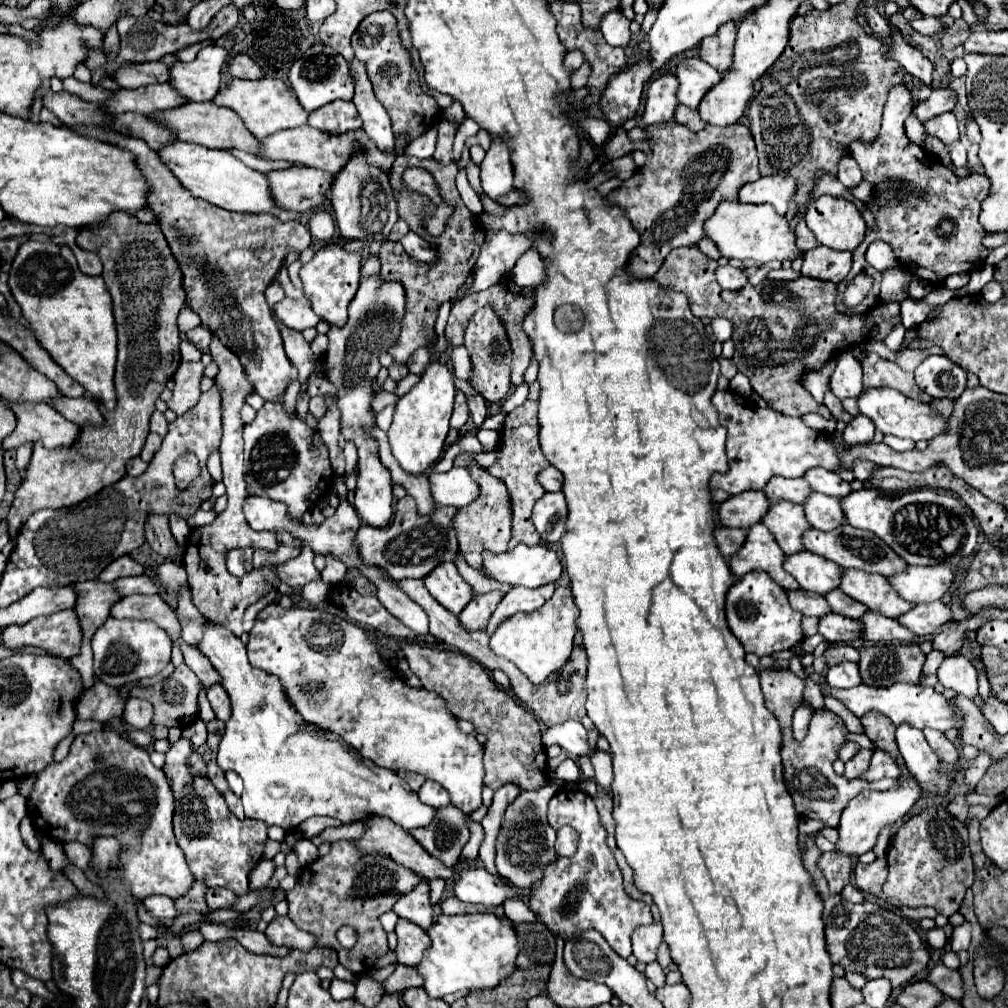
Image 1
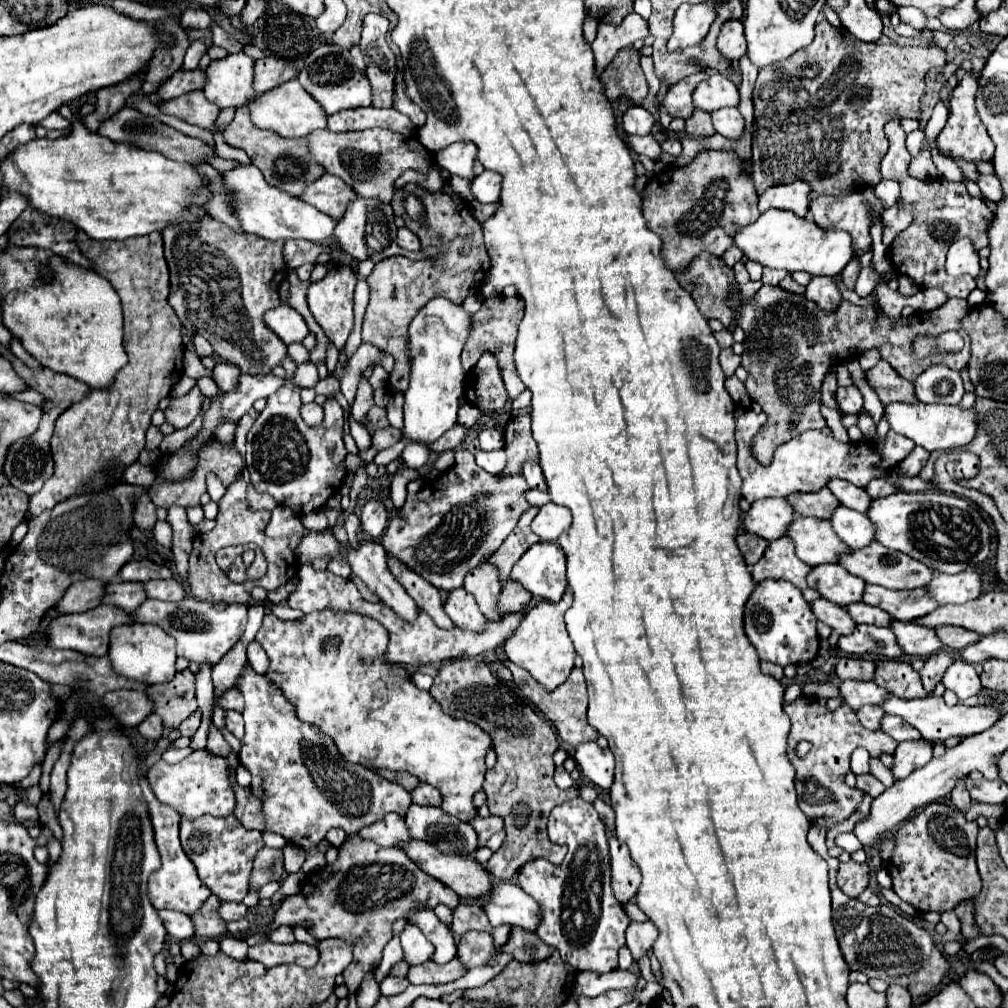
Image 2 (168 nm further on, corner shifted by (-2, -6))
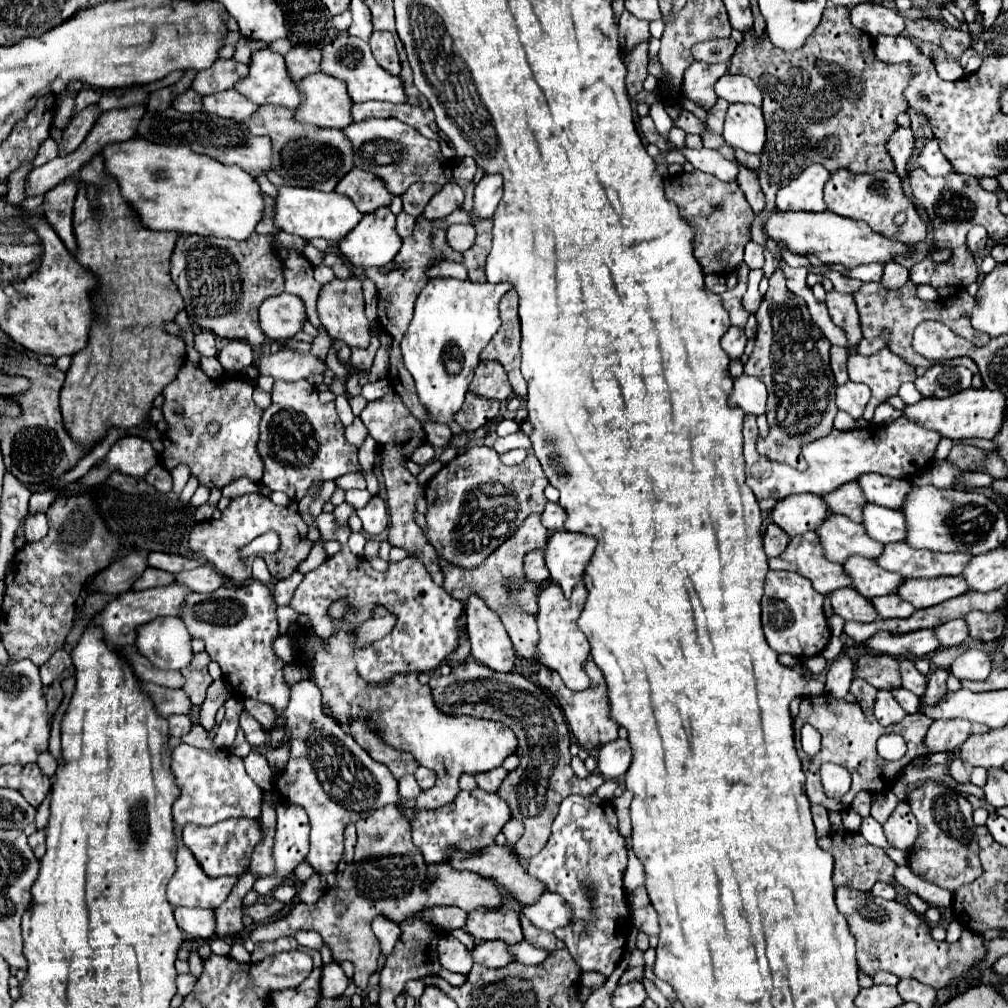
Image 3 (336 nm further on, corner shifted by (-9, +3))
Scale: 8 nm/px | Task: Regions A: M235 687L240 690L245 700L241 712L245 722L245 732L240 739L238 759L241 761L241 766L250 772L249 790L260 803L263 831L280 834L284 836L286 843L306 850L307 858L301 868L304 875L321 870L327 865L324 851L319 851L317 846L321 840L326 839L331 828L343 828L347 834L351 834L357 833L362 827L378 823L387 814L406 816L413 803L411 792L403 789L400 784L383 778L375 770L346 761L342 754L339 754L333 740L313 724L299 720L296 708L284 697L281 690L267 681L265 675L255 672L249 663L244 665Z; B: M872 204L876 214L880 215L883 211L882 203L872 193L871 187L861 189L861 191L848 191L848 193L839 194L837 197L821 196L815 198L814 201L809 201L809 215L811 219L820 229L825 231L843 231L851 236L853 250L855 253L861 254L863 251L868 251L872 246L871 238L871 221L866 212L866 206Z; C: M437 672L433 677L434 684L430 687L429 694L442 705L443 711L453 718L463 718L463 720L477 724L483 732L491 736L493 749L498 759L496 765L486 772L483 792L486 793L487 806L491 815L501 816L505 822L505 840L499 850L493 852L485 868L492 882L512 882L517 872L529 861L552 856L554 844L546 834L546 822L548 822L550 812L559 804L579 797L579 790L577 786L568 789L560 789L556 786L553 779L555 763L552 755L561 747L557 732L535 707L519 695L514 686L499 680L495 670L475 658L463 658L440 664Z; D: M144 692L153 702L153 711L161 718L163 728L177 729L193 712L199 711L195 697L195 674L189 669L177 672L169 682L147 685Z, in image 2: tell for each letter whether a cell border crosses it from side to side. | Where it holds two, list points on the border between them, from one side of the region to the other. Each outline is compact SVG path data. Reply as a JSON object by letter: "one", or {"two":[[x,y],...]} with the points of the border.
{"A":"one","B":"one","C":"one","D":"one"}

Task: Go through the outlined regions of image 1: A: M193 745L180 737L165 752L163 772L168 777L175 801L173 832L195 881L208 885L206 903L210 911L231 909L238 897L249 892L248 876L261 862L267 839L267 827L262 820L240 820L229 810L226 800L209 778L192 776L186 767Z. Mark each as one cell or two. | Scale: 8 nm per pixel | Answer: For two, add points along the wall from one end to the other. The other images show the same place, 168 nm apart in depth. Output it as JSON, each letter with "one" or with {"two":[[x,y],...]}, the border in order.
{"A":{"two":[[208,887],[225,887],[239,895]]}}

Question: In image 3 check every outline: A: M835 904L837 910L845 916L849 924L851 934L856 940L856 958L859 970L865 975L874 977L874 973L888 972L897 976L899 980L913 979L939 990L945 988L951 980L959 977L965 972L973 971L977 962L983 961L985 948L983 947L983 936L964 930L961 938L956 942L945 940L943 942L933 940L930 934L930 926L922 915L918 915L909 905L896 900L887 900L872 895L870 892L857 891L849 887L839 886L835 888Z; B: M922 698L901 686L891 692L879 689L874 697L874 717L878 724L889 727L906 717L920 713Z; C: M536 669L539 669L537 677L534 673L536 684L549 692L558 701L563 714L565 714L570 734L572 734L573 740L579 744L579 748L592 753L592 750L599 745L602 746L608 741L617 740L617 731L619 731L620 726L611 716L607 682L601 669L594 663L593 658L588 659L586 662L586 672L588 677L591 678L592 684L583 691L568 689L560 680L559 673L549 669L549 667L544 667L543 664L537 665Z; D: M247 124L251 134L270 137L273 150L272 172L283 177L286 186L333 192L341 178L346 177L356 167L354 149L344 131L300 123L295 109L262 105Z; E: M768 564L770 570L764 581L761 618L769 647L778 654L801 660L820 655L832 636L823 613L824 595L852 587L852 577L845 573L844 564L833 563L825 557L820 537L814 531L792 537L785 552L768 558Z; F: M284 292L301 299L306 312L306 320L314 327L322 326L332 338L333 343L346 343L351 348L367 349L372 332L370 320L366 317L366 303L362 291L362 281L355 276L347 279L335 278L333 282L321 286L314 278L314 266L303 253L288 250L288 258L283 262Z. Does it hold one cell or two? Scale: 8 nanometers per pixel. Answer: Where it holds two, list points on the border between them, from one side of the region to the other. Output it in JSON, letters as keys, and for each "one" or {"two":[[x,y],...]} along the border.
{"A":"one","B":{"two":[[889,692],[897,703],[905,714]]},"C":"one","D":"one","E":{"two":[[770,570],[781,569],[783,571],[797,572],[823,595]]},"F":{"two":[[322,286],[316,303],[320,325]]}}

